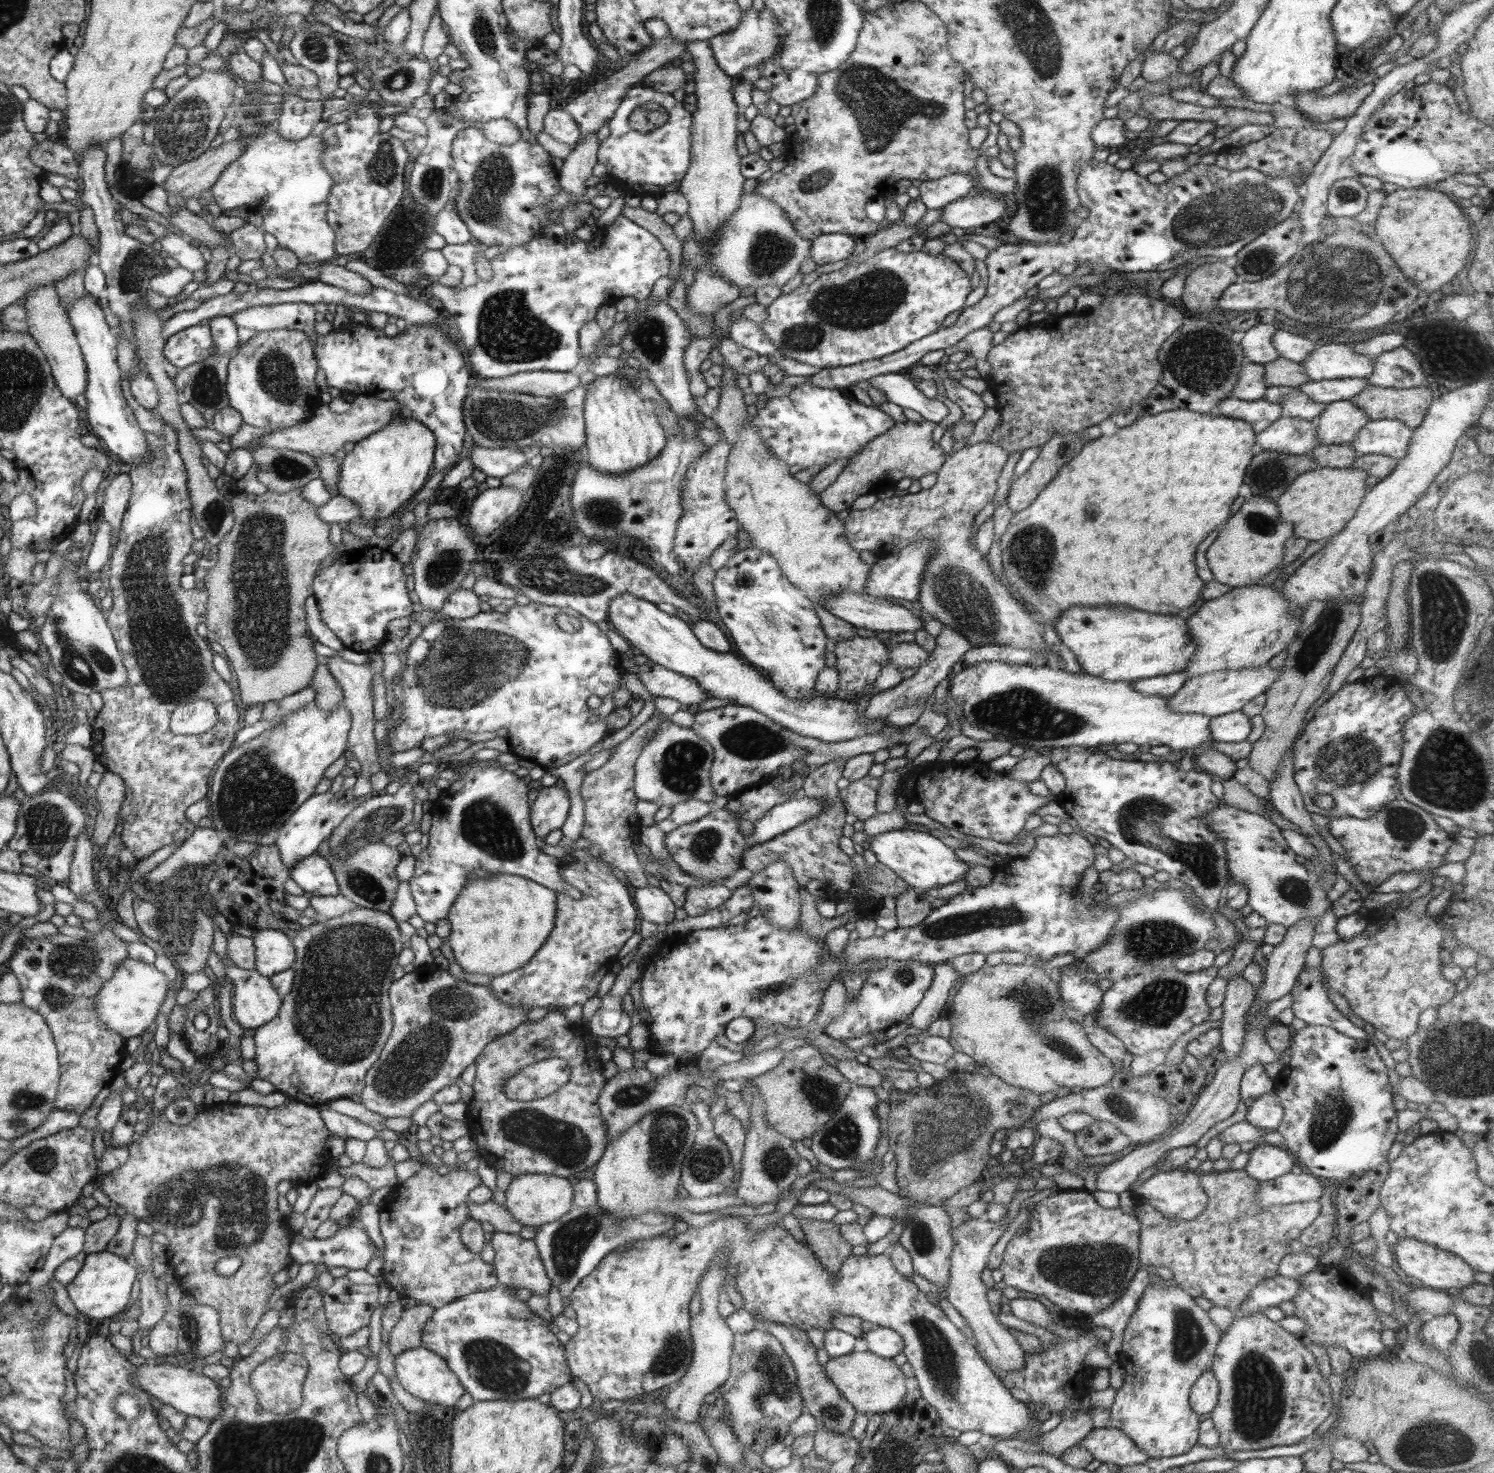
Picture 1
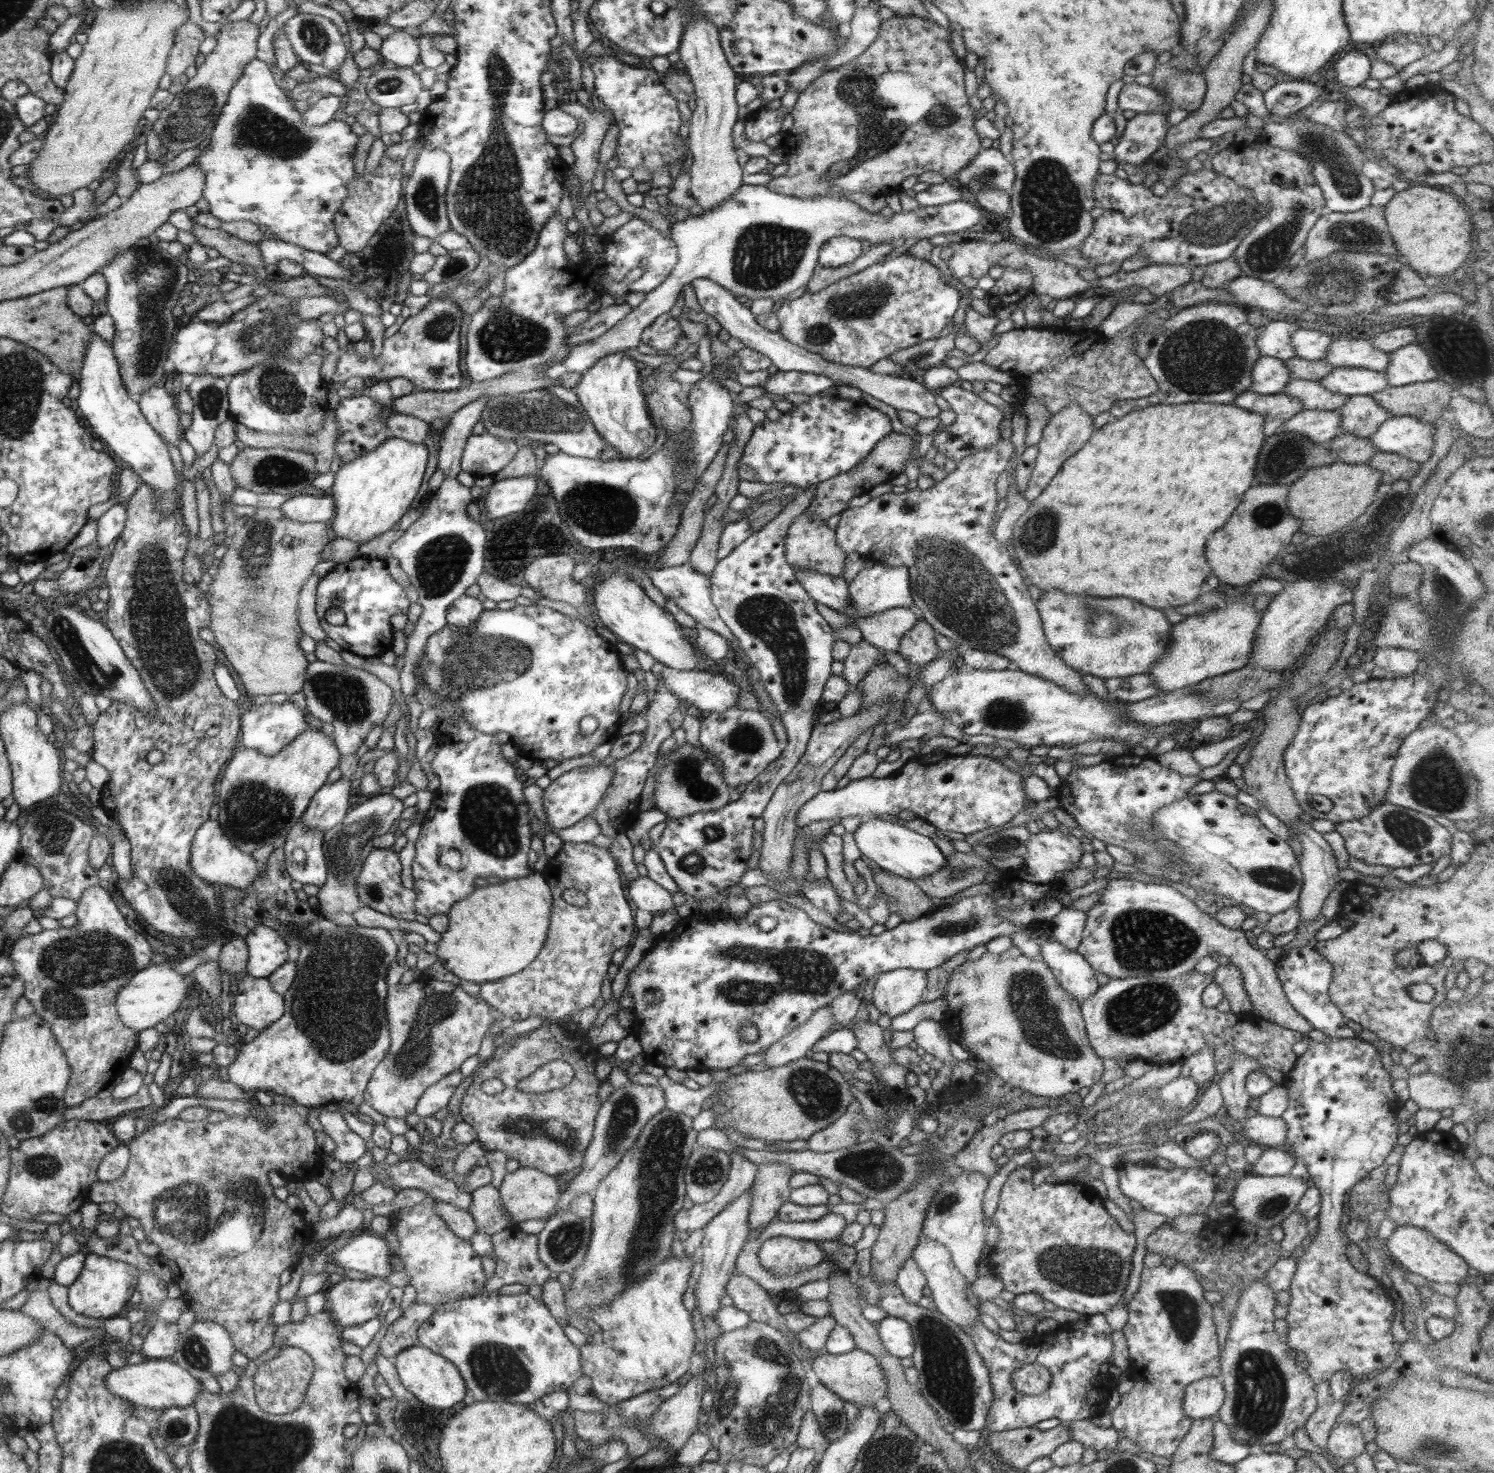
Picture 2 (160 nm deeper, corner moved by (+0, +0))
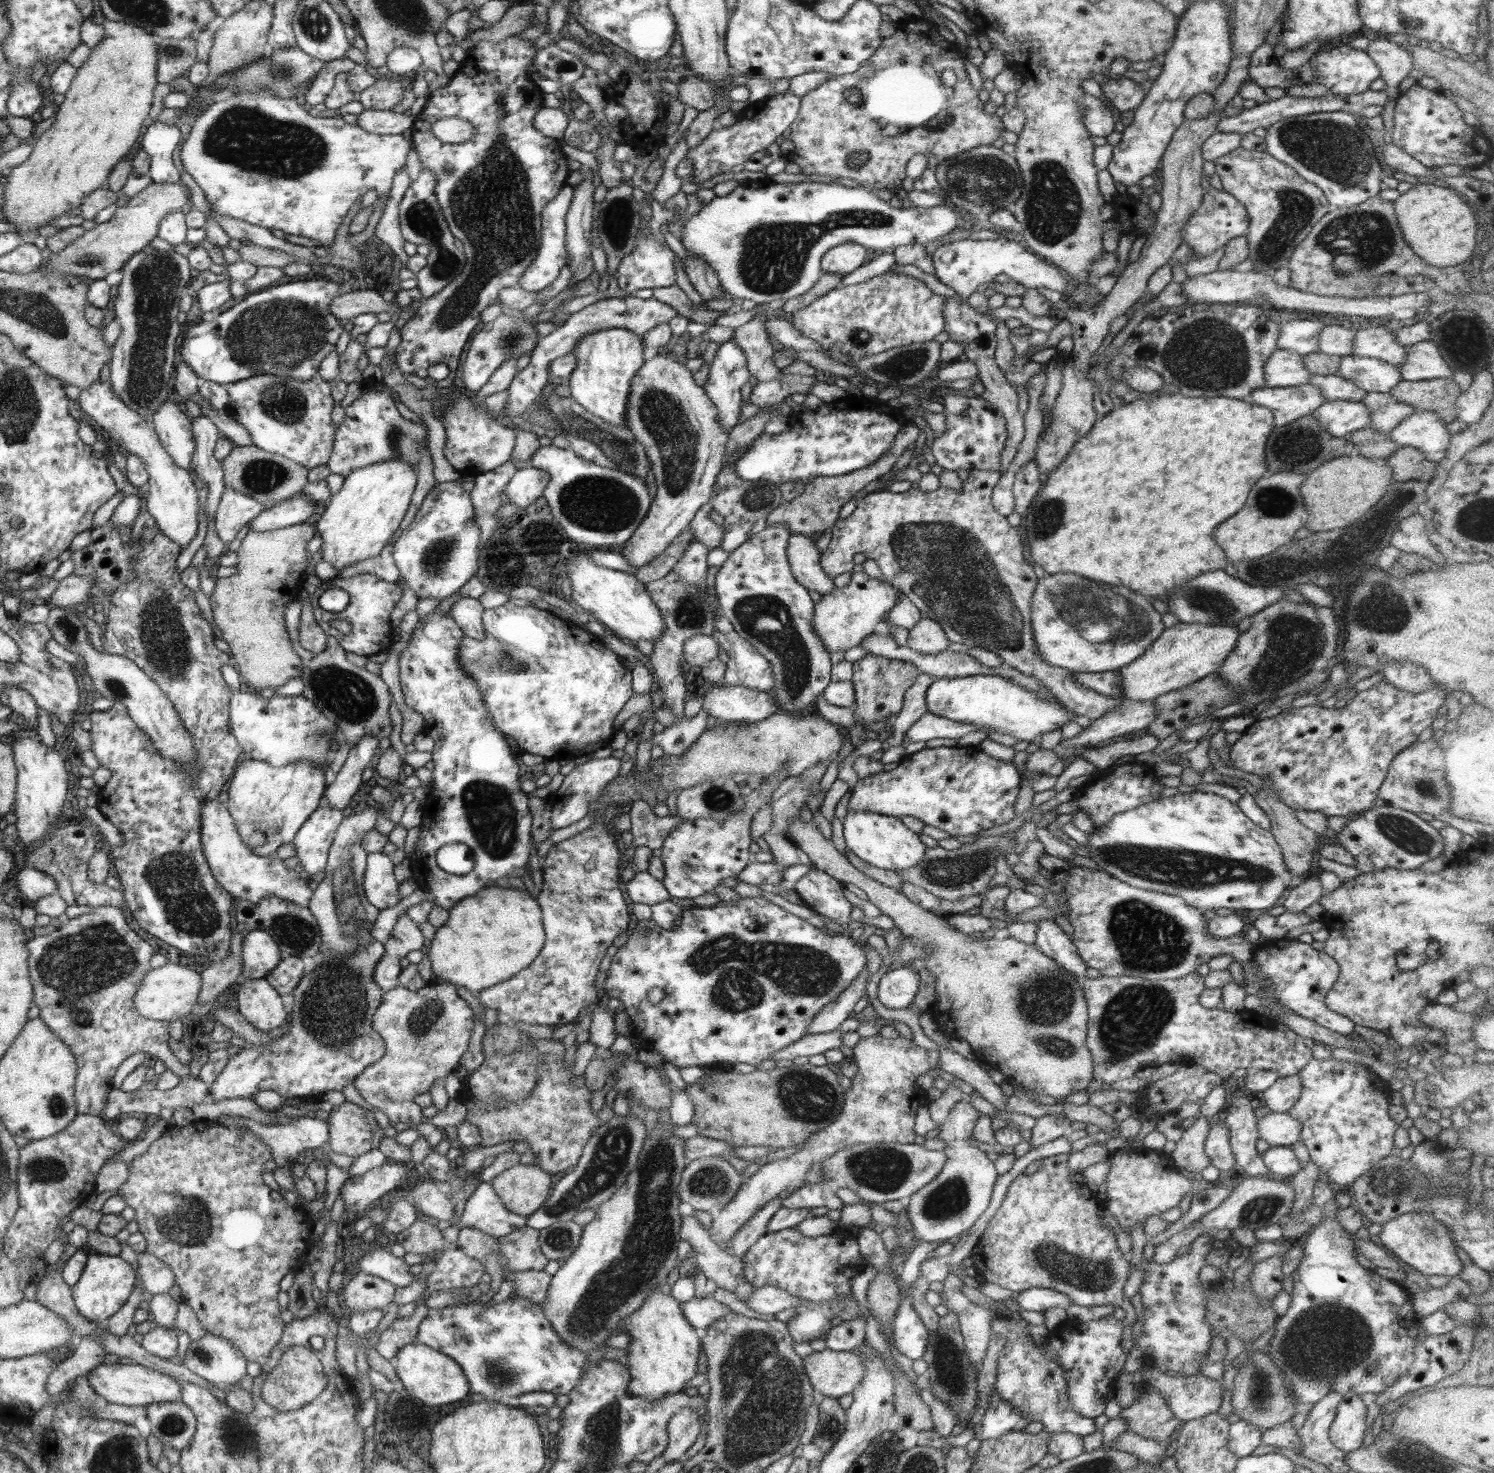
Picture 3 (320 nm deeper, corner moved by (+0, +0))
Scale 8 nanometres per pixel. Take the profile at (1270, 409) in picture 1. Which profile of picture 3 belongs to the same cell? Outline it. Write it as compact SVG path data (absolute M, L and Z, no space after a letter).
M1308 383L1287 388L1265 387L1254 390L1250 396L1254 403L1272 410L1276 427L1313 414L1327 402L1320 390Z

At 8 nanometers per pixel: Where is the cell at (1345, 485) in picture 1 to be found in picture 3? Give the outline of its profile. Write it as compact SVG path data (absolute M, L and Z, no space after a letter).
M1358 453L1334 458L1306 474L1308 478L1301 484L1303 501L1309 512L1306 528L1317 533L1346 527L1366 514L1389 491L1394 482L1392 468L1384 459L1364 457Z

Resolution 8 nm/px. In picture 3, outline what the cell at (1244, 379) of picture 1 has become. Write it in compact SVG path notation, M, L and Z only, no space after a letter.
M1276 350L1264 365L1266 388L1287 388L1310 383L1314 374L1304 366L1302 354Z

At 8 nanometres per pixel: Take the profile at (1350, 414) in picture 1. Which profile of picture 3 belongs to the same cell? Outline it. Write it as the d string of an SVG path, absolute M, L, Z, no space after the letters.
M1369 392L1362 399L1362 404L1370 409L1371 421L1368 427L1383 433L1392 432L1415 411L1410 404L1394 400L1394 396L1389 393Z

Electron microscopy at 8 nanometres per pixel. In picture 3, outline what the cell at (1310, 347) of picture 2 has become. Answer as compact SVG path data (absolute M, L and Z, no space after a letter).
M1334 323L1326 325L1324 331L1318 333L1318 353L1341 358L1352 355L1356 332L1357 330L1336 326Z

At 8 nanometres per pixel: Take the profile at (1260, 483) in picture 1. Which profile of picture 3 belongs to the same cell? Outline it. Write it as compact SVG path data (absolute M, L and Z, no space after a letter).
M1304 415L1284 426L1275 426L1266 442L1266 462L1272 472L1308 474L1324 462L1358 453L1358 447L1353 442L1347 437L1330 434L1314 415Z

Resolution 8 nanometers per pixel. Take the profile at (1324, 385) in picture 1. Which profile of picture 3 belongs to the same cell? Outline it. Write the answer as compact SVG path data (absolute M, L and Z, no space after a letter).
M1362 356L1342 357L1338 373L1353 380L1360 390L1366 390L1367 393L1388 394L1403 379L1399 366Z

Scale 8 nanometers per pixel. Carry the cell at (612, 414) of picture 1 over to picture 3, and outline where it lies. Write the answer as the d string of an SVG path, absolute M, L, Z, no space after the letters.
M608 328L588 334L586 338L582 336L572 353L579 360L579 365L570 376L572 398L606 422L627 428L631 386L644 362L642 346L642 340L630 330Z

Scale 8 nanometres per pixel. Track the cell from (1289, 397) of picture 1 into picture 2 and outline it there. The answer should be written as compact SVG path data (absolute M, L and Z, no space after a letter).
M1291 378L1286 389L1286 396L1292 396L1304 404L1304 409L1338 411L1348 401L1348 396L1330 392L1320 386L1320 381L1307 381L1301 378Z

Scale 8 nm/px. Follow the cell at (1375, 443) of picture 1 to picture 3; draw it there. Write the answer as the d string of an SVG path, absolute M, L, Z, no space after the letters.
M1415 410L1388 434L1396 444L1418 449L1426 460L1434 463L1444 459L1451 443L1446 423L1429 410Z

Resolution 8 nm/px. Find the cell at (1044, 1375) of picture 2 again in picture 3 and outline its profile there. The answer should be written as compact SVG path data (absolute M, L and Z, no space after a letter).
M999 1315L992 1322L991 1335L1004 1337L1006 1344L998 1356L998 1368L995 1378L995 1390L1010 1406L1020 1411L1028 1423L1042 1423L1044 1431L1072 1432L1081 1436L1098 1431L1095 1420L1080 1416L1071 1405L1067 1395L1067 1376L1065 1370L1051 1358L1044 1356L1036 1342L1028 1334L1028 1324L1022 1320Z

